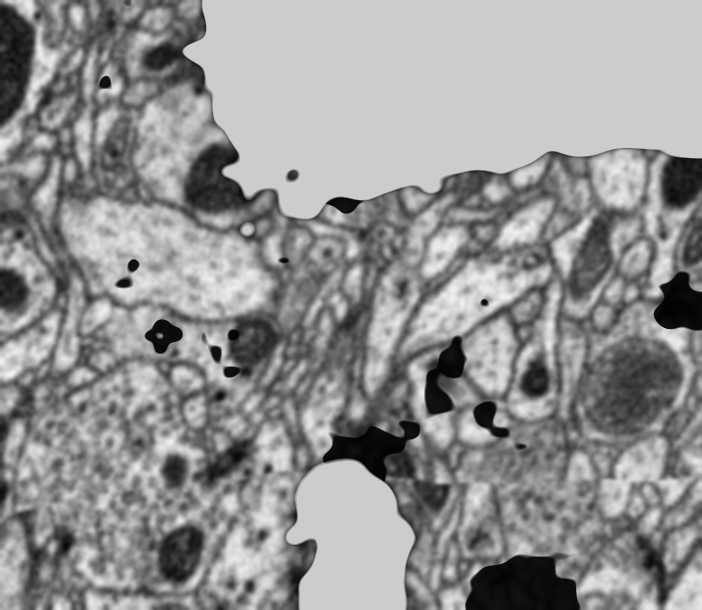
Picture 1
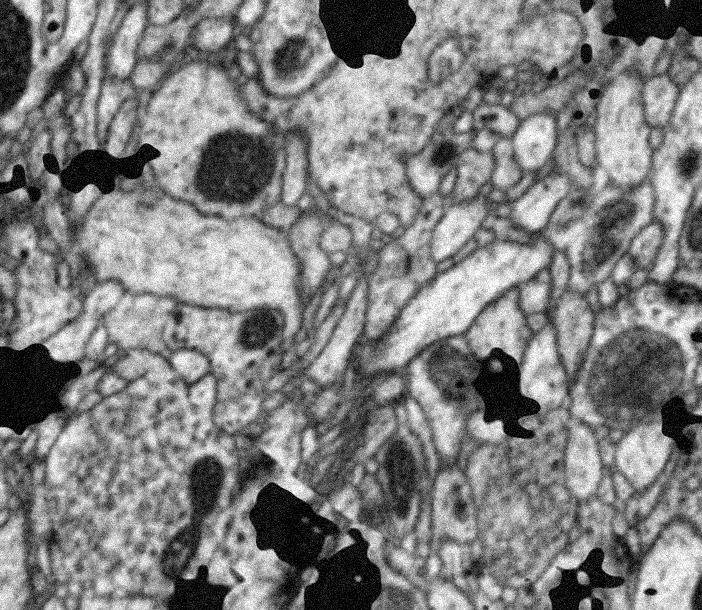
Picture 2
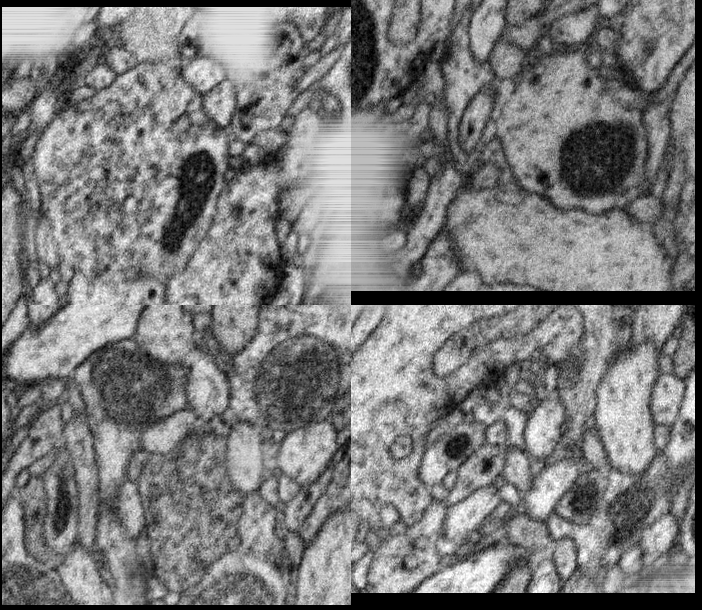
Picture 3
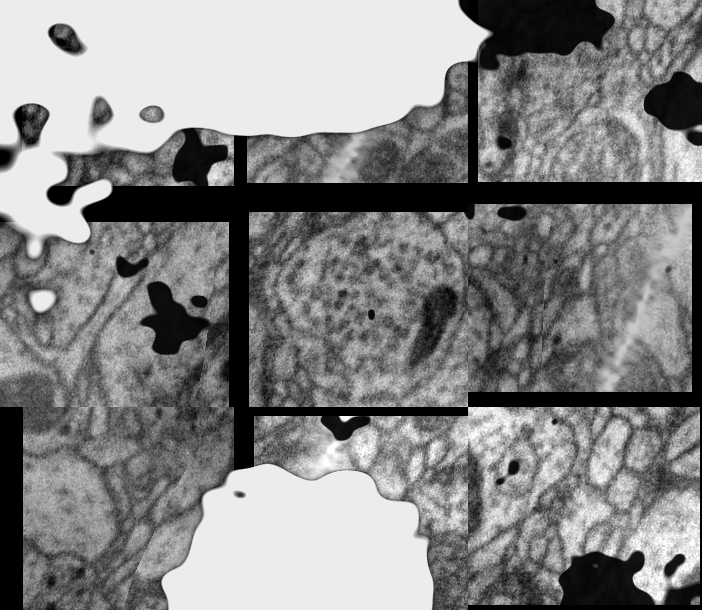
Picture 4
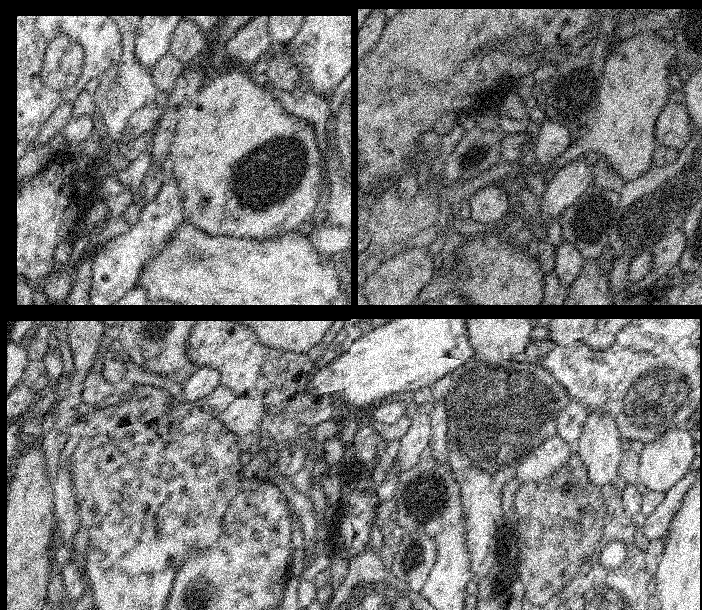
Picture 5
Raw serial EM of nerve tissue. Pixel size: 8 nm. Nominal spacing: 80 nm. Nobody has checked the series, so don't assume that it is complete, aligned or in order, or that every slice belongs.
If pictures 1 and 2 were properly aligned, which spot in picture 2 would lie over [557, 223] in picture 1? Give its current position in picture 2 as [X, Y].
[562, 213]

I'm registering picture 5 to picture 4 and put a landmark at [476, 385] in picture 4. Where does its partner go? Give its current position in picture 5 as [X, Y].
[280, 591]

